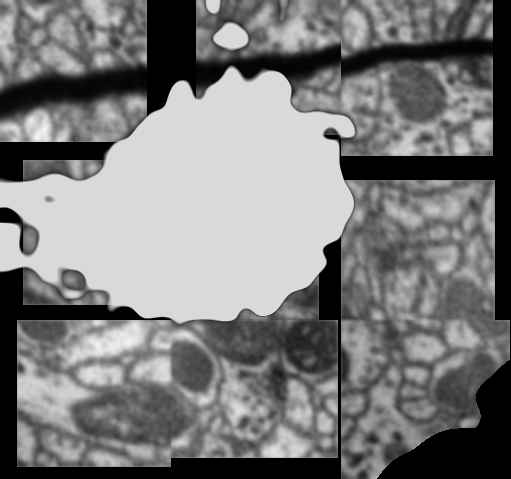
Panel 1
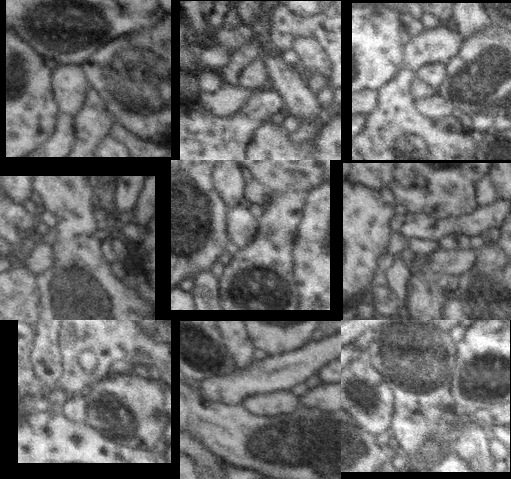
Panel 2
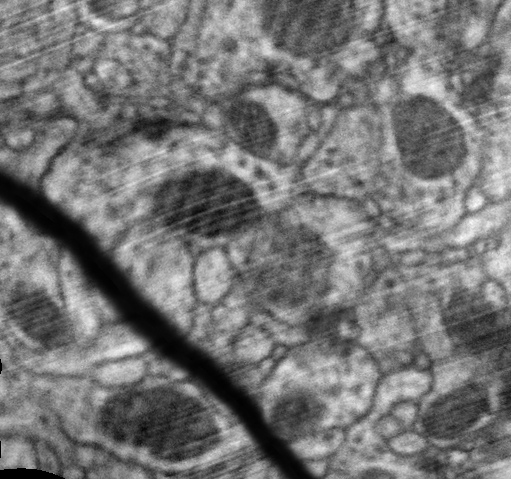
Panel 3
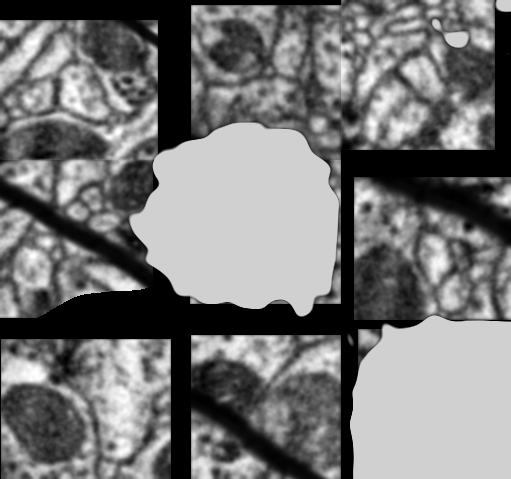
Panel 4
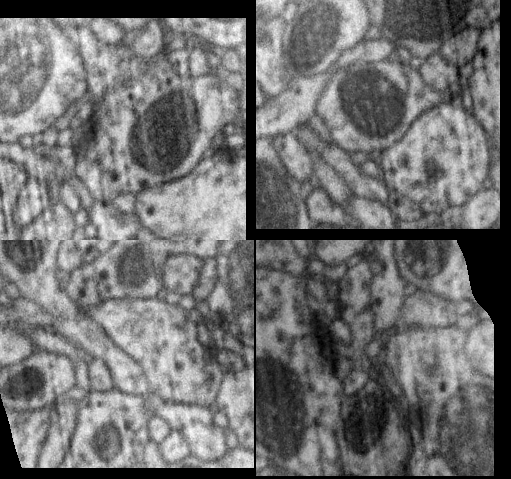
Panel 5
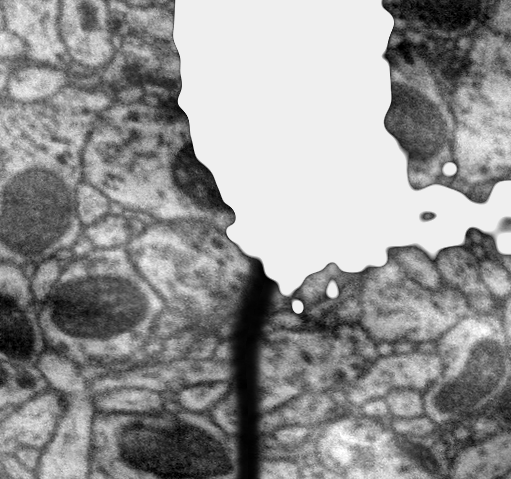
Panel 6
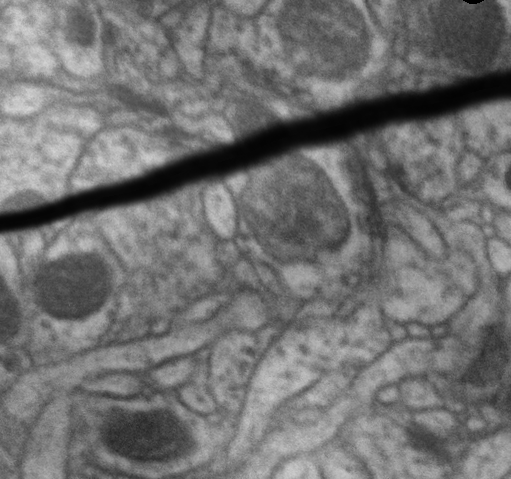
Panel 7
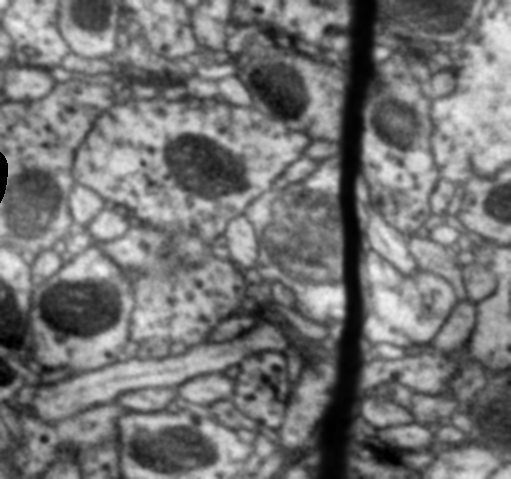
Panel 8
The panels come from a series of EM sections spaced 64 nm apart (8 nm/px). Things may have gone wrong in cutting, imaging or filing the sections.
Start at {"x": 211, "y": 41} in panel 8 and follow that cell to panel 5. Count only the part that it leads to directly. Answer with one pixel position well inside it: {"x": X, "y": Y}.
{"x": 420, "y": 309}

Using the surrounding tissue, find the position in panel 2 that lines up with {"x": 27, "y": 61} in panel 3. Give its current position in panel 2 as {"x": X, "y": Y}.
{"x": 230, "y": 33}

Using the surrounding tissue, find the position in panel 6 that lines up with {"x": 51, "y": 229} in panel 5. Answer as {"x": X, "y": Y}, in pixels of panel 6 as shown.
{"x": 460, "y": 269}

